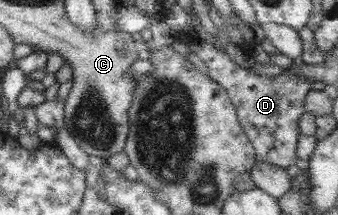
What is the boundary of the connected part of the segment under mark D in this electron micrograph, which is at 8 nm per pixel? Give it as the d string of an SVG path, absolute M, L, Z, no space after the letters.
M203 40L189 41L187 45L189 52L205 64L209 79L225 89L227 98L234 106L237 121L253 146L256 162L271 163L285 169L295 168L300 163L295 154L297 135L300 134L298 119L305 111L303 99L310 91L309 79L289 74L288 71L273 77L255 75L249 68L239 67L227 54Z

